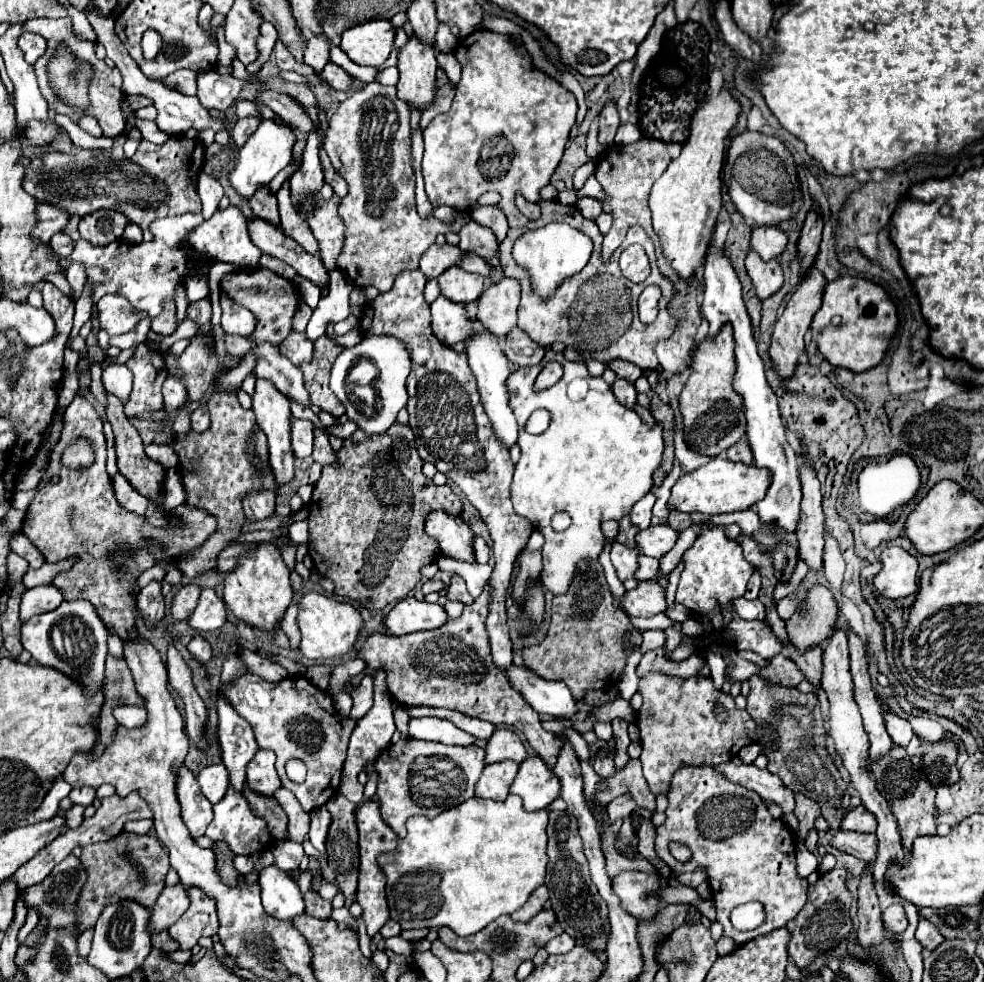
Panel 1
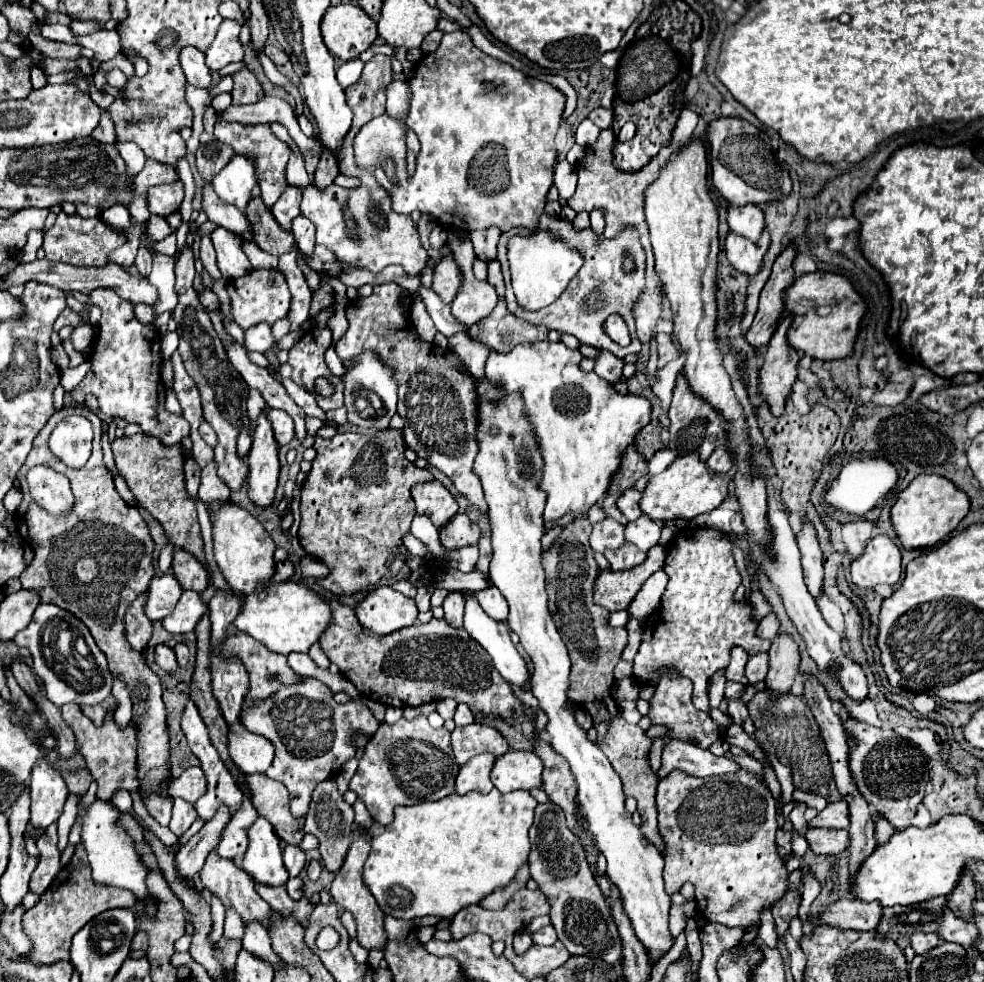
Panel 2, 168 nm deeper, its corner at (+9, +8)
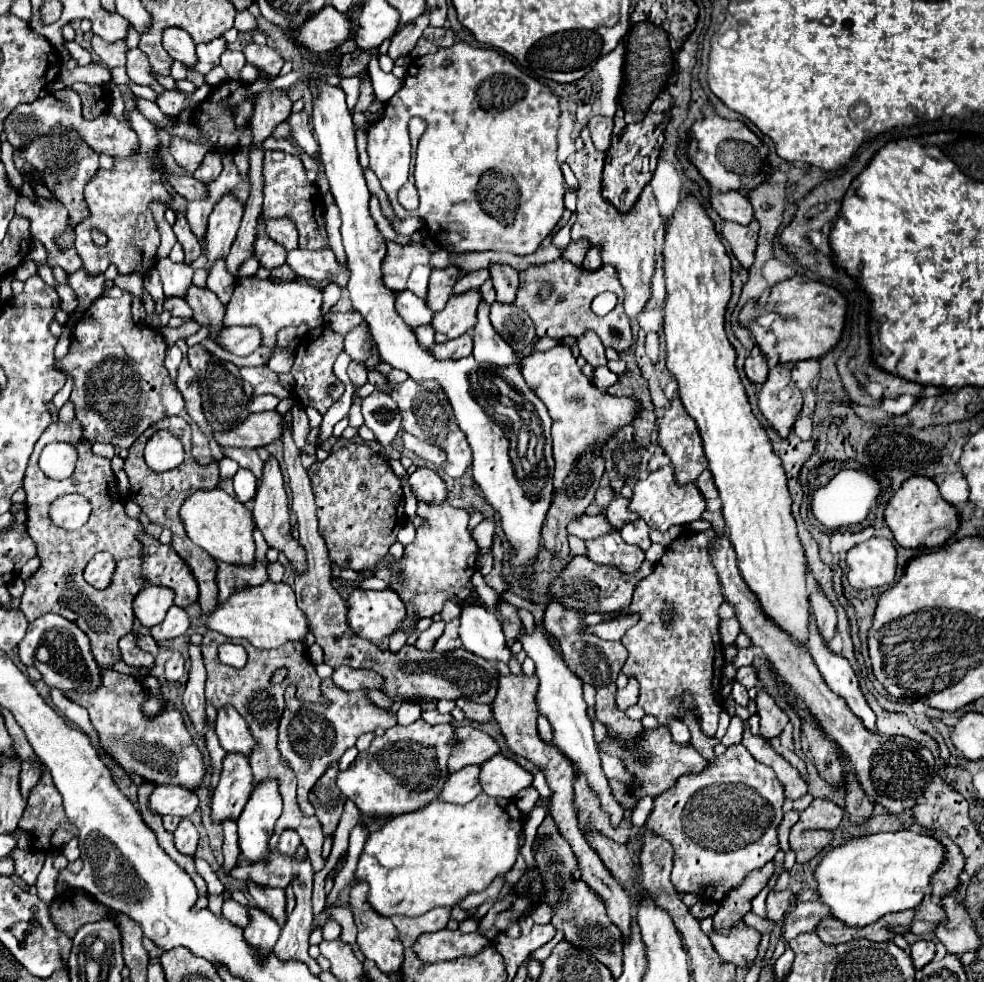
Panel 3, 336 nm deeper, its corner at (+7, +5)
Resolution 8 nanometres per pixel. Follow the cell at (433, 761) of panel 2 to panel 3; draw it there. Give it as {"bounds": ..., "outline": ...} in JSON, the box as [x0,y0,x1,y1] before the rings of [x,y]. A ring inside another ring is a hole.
{"bounds":[338,720,458,818],"outline":[[[416,720],[410,726],[396,724],[384,736],[374,738],[366,752],[348,766],[348,770],[338,774],[338,788],[346,798],[350,798],[364,816],[370,818],[394,818],[404,812],[416,812],[436,800],[442,786],[450,778],[448,758],[458,740],[454,740],[452,724],[428,724],[426,720]]]}

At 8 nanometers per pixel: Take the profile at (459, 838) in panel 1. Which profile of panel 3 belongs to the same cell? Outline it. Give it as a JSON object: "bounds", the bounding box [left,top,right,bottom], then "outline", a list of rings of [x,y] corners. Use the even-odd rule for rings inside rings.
{"bounds":[356,792,524,918],"outline":[[[484,792],[464,806],[434,800],[418,812],[394,816],[394,820],[388,820],[380,830],[372,832],[360,856],[356,876],[370,884],[368,902],[382,916],[402,914],[408,918],[418,918],[432,908],[454,908],[468,894],[486,890],[496,876],[512,870],[520,854],[524,818],[524,812],[514,802],[506,802],[502,806],[496,798],[486,796]]]}

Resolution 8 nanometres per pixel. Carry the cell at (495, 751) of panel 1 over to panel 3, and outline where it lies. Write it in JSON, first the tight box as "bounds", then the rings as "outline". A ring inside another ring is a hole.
{"bounds":[448,726,500,772],"outline":[[[472,726],[456,728],[456,736],[460,738],[460,746],[448,760],[450,772],[458,772],[468,764],[484,764],[490,760],[490,756],[496,756],[500,752],[500,746],[492,736]]]}

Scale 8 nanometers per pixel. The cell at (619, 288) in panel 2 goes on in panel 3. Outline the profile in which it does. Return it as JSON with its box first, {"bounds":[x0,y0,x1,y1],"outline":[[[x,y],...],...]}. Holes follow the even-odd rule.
{"bounds":[514,258,634,352],"outline":[[[558,258],[554,262],[546,262],[546,264],[534,264],[526,270],[520,272],[520,286],[514,298],[514,306],[522,308],[534,322],[536,326],[536,336],[548,336],[548,338],[566,338],[566,336],[582,336],[582,332],[596,332],[602,340],[602,344],[606,348],[614,348],[616,352],[628,352],[634,346],[634,338],[632,338],[632,328],[626,326],[630,324],[628,316],[624,314],[622,308],[624,302],[624,292],[622,292],[622,284],[618,280],[618,274],[614,272],[612,264],[604,264],[598,270],[586,270],[582,266],[576,266],[572,262],[568,262],[566,258]],[[540,280],[550,280],[554,284],[554,296],[550,296],[548,300],[540,302],[534,300],[534,292],[538,290]],[[600,292],[614,292],[618,296],[618,304],[616,308],[606,314],[606,316],[594,316],[594,312],[590,310],[590,302],[596,298],[596,294]],[[610,328],[620,332],[620,338],[610,336]]]}

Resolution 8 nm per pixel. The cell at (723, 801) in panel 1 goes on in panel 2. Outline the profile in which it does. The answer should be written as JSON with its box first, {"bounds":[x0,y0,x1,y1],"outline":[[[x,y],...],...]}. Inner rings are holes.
{"bounds":[658,771,788,927],"outline":[[[672,771],[666,779],[660,779],[658,793],[658,825],[660,835],[666,841],[666,867],[664,881],[666,893],[672,895],[690,881],[696,887],[698,913],[726,927],[760,925],[760,911],[764,905],[774,905],[776,899],[788,891],[788,871],[784,861],[776,853],[776,815],[774,797],[766,785],[706,785],[706,779]]]}

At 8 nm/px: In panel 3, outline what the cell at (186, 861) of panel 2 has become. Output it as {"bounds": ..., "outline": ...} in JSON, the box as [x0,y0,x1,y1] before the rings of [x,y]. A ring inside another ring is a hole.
{"bounds":[212,754,252,824],"outline":[[[226,754],[220,784],[212,798],[212,822],[224,824],[226,820],[238,820],[244,804],[252,792],[252,774],[248,758],[238,754]]]}

